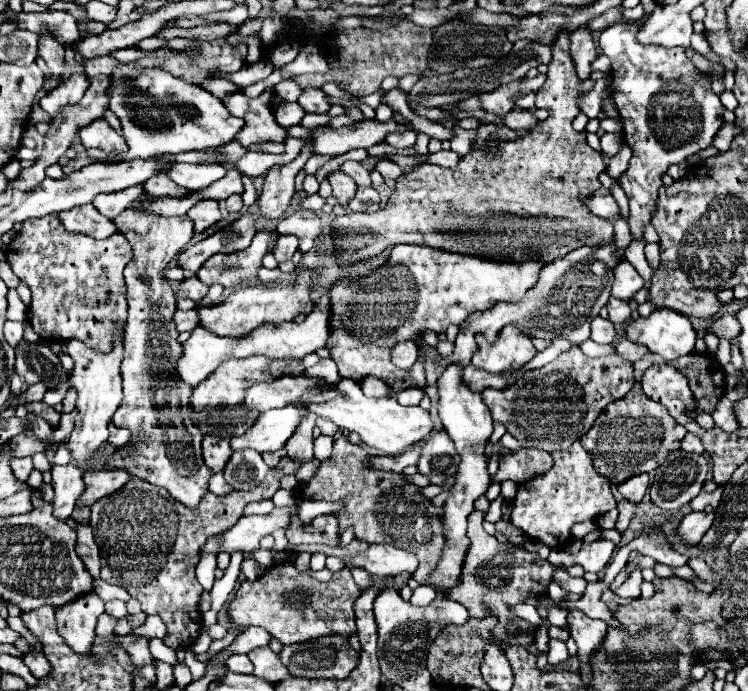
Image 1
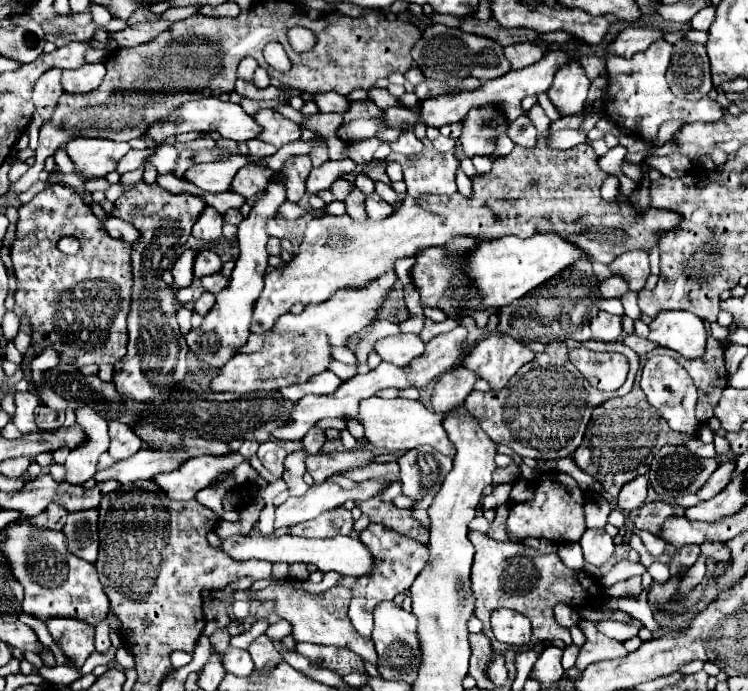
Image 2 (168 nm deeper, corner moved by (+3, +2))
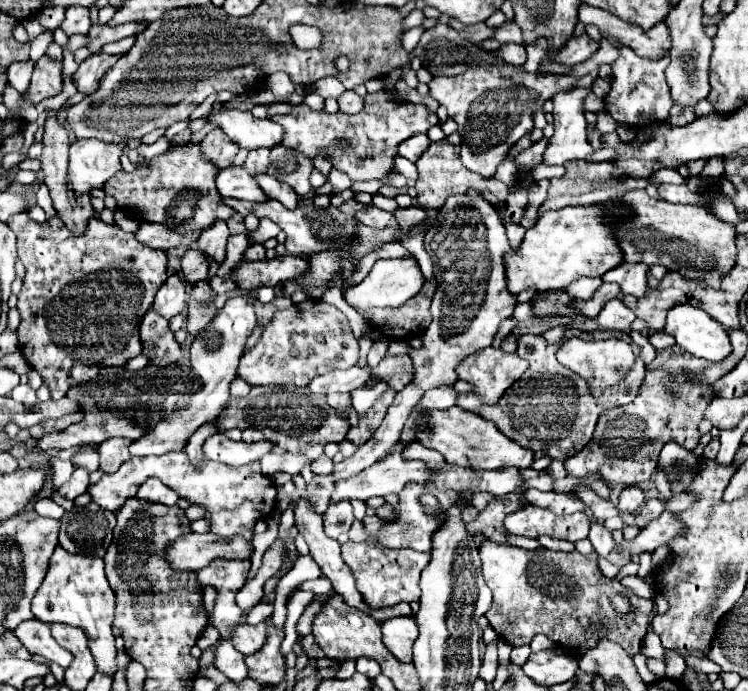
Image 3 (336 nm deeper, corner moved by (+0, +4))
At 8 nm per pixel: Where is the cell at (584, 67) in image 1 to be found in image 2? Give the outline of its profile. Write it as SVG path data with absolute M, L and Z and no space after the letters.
M572 62L560 68L546 94L560 116L580 116L586 106L588 88L590 80L586 78L582 66L578 62Z

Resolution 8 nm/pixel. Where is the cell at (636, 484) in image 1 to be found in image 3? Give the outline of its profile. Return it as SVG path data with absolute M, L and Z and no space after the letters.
M627 486L619 496L619 510L635 512L643 502L645 502L645 490L639 486Z

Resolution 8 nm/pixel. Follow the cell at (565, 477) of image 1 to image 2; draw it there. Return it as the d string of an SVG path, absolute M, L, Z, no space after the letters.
M546 472L540 476L540 484L536 484L532 500L510 506L510 516L506 520L508 538L512 542L522 542L530 536L546 538L556 544L578 542L586 530L582 506L584 506L584 494L572 476L562 472Z

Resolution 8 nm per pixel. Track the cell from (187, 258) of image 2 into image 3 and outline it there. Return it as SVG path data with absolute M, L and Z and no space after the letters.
M175 272L173 276L169 276L155 296L155 302L153 302L155 312L165 316L167 320L173 318L175 314L183 314L187 308L187 290L189 290L189 284L183 280L181 274Z

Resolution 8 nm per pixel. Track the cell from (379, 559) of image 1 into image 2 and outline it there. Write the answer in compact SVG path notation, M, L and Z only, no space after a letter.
M230 536L230 538L222 538L220 540L220 550L224 554L228 554L232 560L268 560L268 562L286 562L286 564L294 564L294 562L304 562L304 564L316 564L320 572L338 572L342 576L362 576L368 574L368 570L372 570L372 556L368 554L366 546L362 546L362 542L358 538L350 538L350 536L336 536L336 538L328 538L328 540L312 540L312 538L298 538L298 536Z

